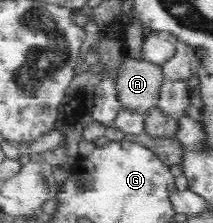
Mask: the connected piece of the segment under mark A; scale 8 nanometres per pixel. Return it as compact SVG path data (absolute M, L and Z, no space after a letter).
M126 55L114 67L116 97L124 110L144 113L156 108L163 82L159 65Z

